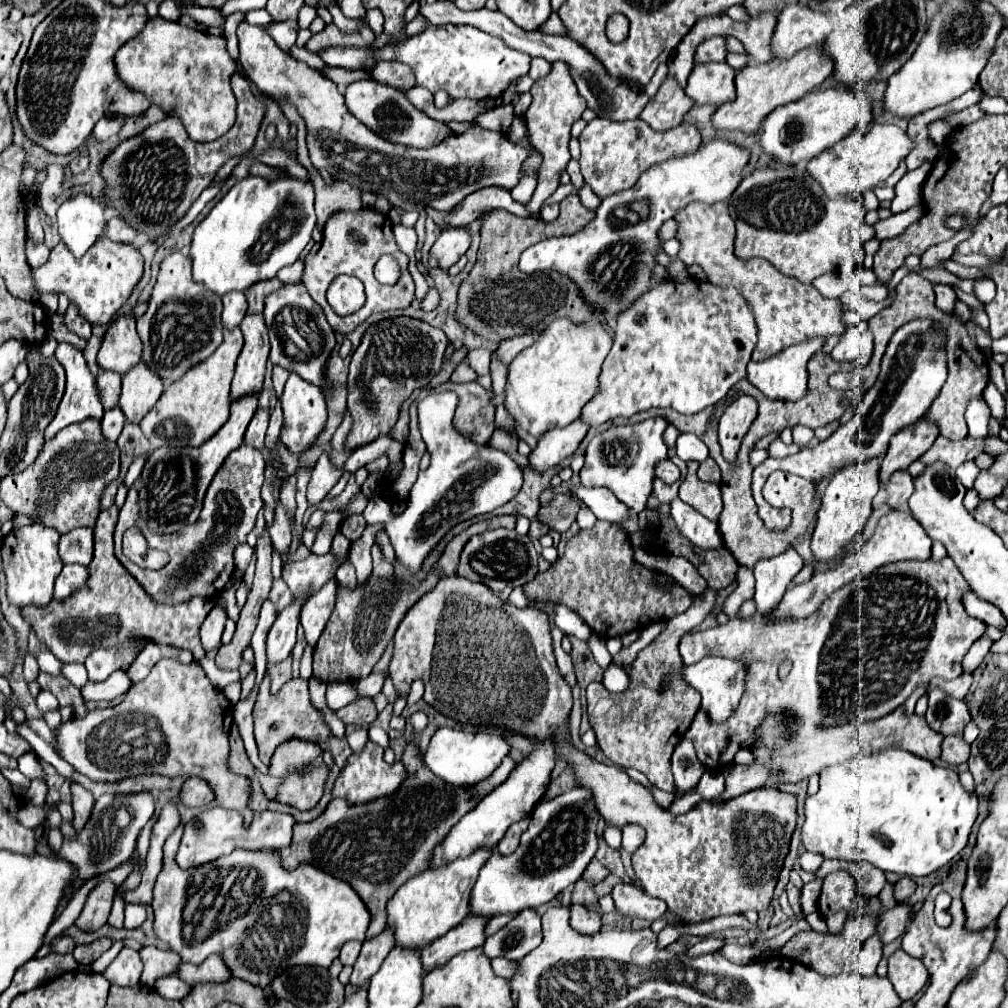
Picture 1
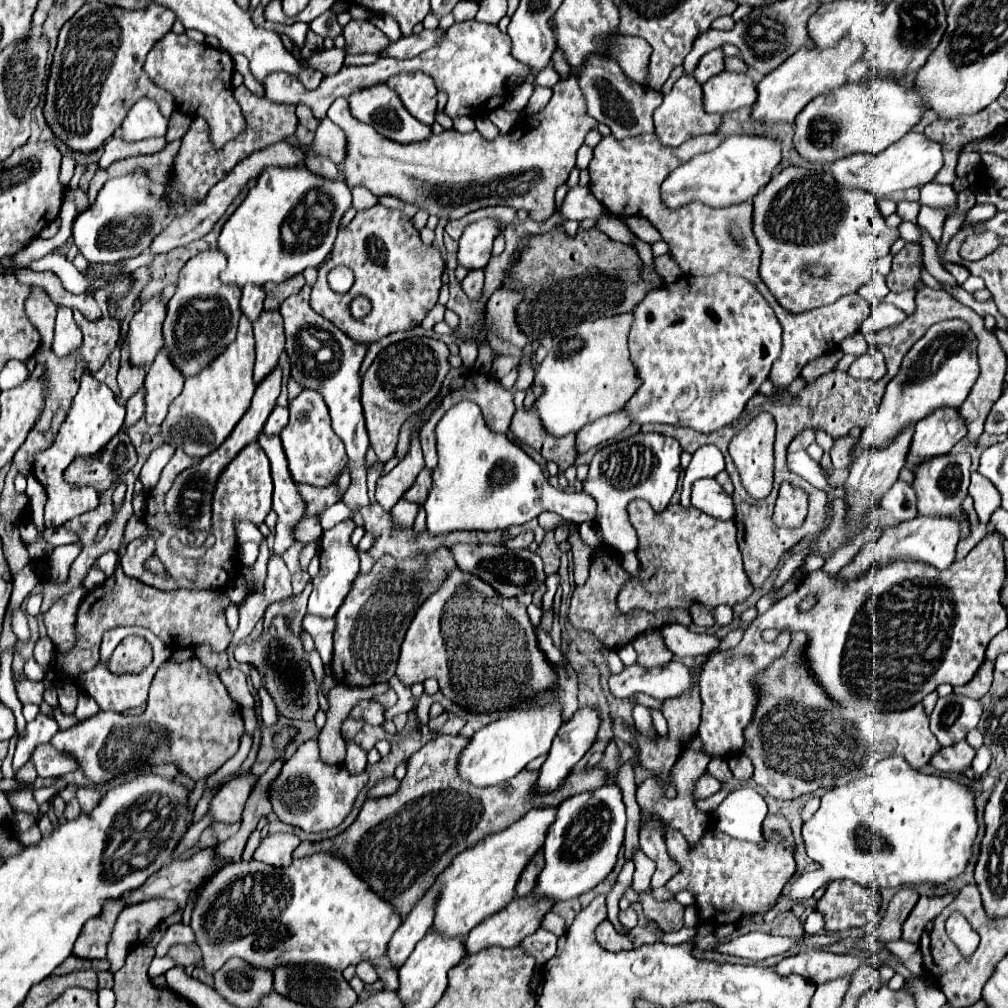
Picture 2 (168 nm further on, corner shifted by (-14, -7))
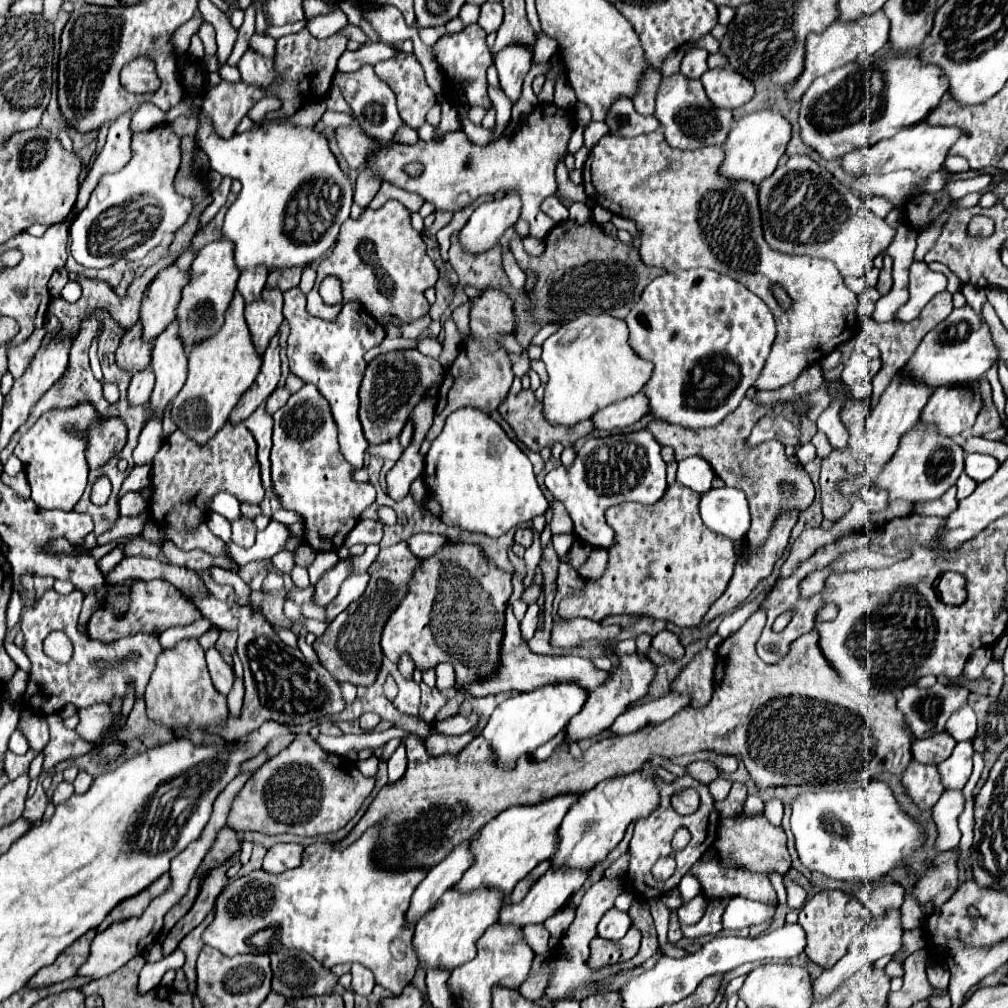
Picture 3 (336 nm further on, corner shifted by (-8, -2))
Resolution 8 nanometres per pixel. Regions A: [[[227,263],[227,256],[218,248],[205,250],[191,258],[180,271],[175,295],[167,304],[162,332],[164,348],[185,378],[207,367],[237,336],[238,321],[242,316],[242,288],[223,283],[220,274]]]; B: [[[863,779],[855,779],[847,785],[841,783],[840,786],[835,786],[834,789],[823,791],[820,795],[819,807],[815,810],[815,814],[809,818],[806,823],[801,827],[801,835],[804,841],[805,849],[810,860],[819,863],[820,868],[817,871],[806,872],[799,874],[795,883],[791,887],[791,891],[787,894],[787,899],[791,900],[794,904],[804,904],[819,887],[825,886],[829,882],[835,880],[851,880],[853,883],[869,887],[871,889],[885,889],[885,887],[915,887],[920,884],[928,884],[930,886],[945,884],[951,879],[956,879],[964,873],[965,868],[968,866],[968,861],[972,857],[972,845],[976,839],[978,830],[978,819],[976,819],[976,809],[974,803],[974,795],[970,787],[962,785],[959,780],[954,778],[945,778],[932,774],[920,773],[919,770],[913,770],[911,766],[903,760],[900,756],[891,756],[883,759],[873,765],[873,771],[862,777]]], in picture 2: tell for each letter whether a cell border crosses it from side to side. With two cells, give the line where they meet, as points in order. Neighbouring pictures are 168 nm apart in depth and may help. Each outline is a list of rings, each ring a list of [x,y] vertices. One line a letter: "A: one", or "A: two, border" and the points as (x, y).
A: one
B: one

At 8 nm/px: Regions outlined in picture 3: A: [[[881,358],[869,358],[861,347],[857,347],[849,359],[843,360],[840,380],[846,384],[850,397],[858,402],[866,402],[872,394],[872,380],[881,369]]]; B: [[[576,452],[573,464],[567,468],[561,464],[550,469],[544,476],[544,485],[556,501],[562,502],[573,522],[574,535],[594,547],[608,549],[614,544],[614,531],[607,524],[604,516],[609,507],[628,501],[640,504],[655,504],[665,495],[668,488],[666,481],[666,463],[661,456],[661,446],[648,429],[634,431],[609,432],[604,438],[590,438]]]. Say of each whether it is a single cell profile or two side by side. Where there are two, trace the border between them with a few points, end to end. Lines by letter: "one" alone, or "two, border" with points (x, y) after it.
A: one
B: one

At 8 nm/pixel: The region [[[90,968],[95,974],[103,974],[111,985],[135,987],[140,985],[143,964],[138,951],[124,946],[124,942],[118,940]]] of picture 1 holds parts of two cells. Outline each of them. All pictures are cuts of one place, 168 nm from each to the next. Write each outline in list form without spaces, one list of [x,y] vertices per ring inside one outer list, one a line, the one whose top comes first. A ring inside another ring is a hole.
[[[122,940],[113,942],[113,944],[108,948],[107,951],[103,952],[100,958],[97,958],[91,965],[90,968],[95,974],[103,974],[105,968],[113,962],[117,954],[121,952],[121,949],[125,947]]]
[[[127,946],[121,949],[107,968],[103,976],[114,986],[135,987],[140,985],[140,976],[143,971],[143,964],[138,951]]]

